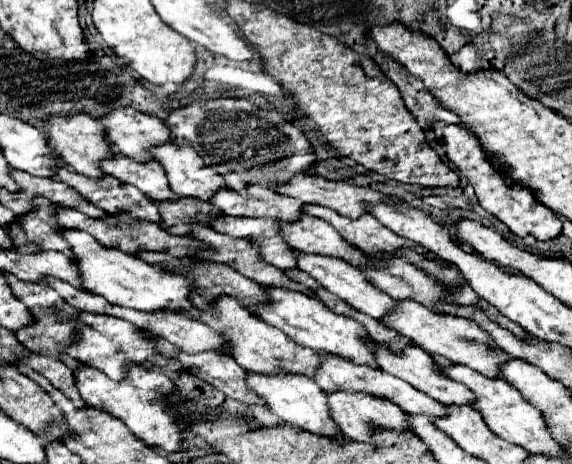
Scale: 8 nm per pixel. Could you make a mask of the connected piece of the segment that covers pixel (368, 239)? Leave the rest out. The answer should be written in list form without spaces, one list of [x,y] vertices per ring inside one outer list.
[[[309,205],[309,207],[305,207],[305,213],[325,219],[343,235],[345,241],[349,241],[365,251],[395,253],[399,247],[413,245],[413,241],[407,241],[407,239],[395,235],[393,231],[383,227],[371,215],[361,215],[357,219],[349,219],[349,217],[343,217],[337,211],[329,209],[329,207],[321,207],[321,205]]]

